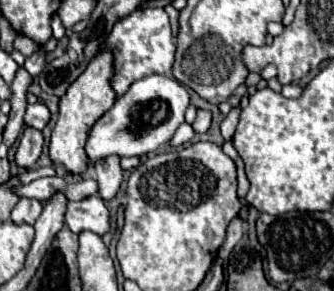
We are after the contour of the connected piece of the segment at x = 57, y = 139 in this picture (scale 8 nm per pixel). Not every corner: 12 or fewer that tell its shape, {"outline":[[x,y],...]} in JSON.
{"outline":[[99,53],[59,99],[49,157],[87,173],[87,131],[111,109],[113,55]]}

